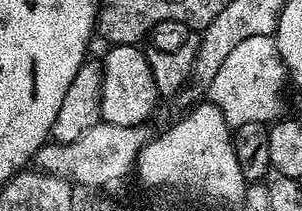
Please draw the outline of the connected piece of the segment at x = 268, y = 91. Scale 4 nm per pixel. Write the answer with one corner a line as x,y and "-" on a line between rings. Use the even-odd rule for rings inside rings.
270,35
246,37
246,41
238,41
238,45
226,53
226,61
222,61
218,73
214,73
214,81
210,81
206,99
221,110
229,128
235,129
247,122
268,125
285,114
284,79
286,83
286,68
275,38

